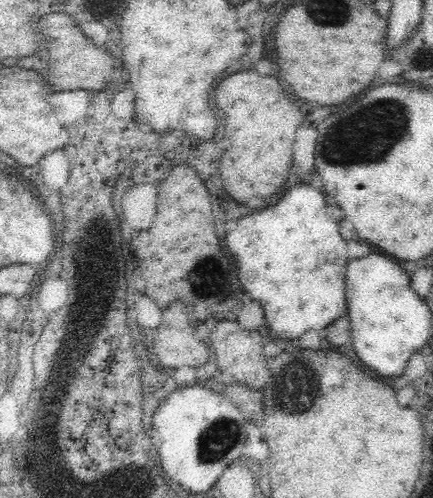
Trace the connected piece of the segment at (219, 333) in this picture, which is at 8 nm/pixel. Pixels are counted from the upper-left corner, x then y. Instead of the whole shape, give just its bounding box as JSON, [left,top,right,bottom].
[210,320,268,389]

